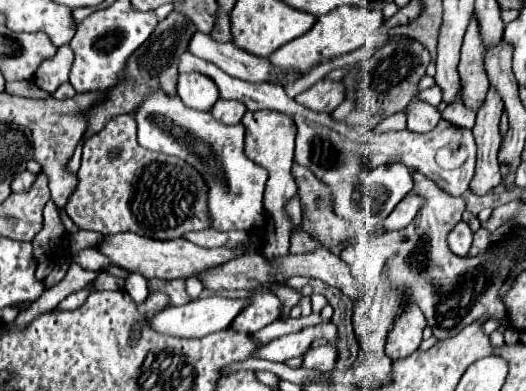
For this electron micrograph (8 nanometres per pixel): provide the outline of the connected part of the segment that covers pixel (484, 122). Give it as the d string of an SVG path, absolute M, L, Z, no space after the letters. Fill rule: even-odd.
M494 89L488 91L484 105L476 113L476 125L472 127L476 145L478 145L478 159L476 159L476 175L472 179L470 189L478 195L490 193L500 181L498 169L498 147L500 147L500 133L498 123L504 111L504 103Z

